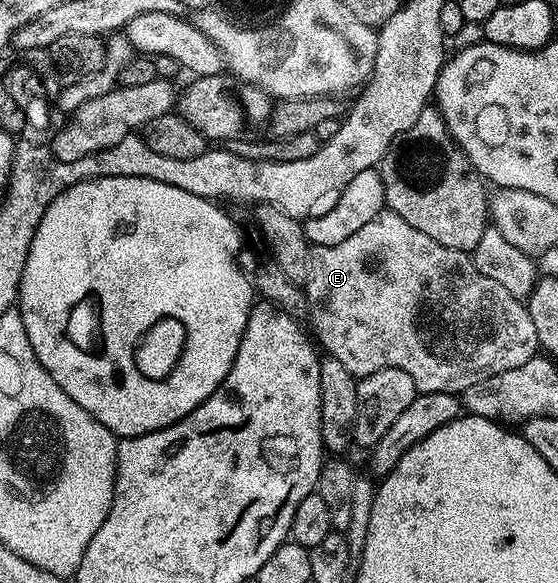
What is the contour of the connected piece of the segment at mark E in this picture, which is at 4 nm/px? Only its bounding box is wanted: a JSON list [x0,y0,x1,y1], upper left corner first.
[306,209,540,395]

